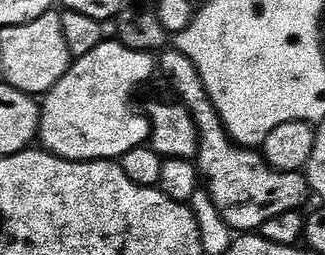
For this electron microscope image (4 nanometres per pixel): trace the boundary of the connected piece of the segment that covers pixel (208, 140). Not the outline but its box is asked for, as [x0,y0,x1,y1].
[157,47,309,231]

